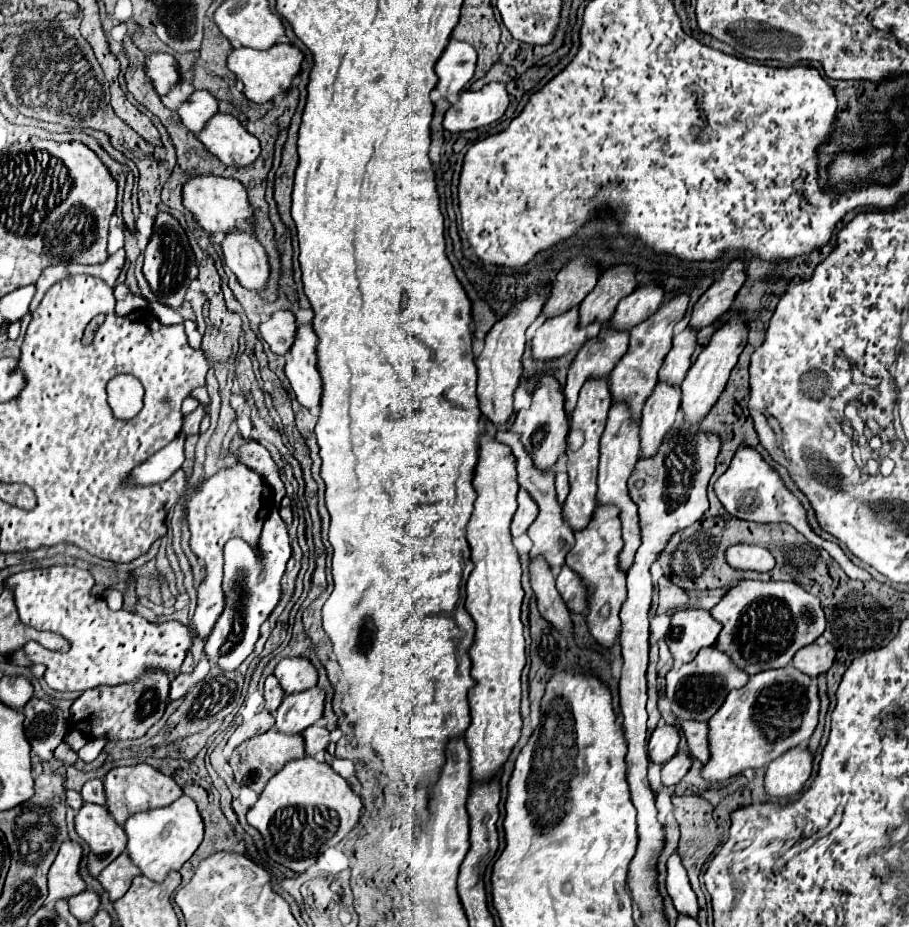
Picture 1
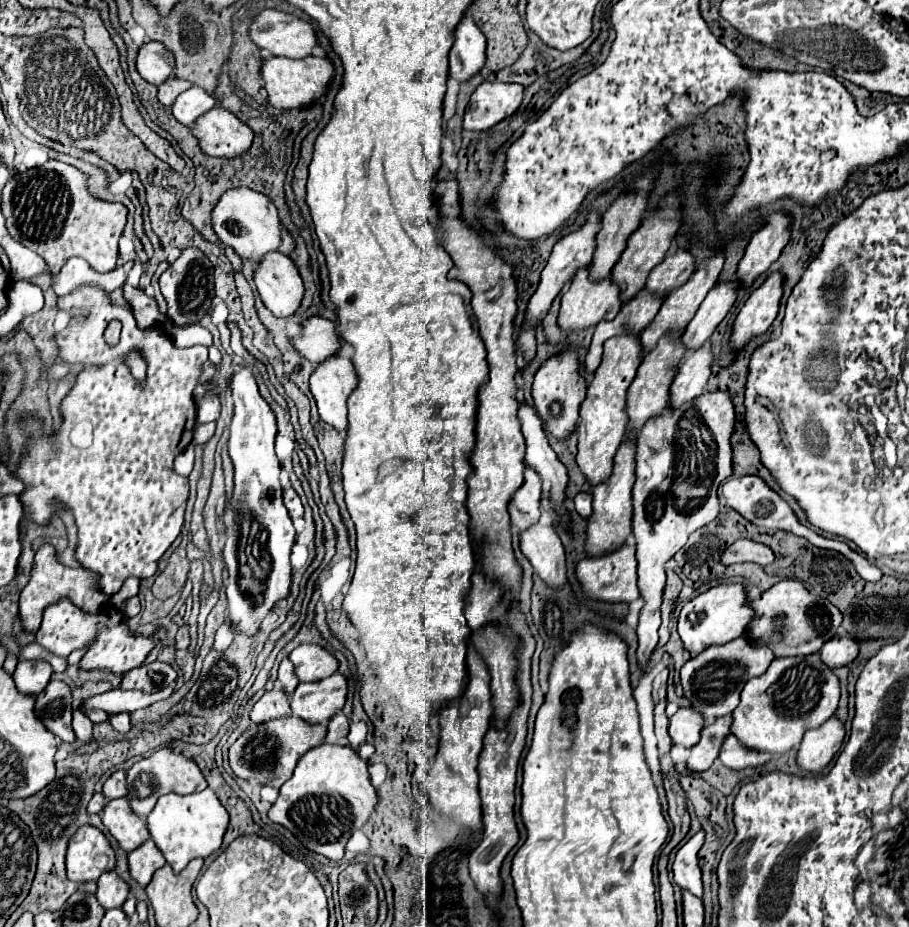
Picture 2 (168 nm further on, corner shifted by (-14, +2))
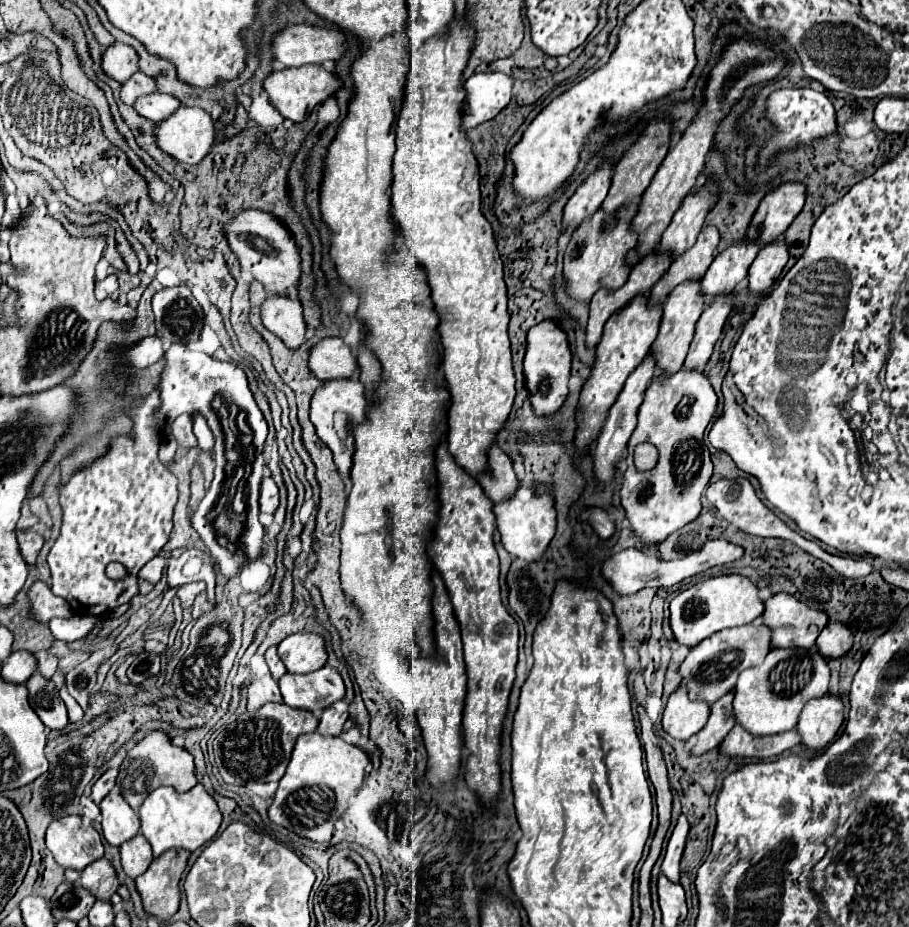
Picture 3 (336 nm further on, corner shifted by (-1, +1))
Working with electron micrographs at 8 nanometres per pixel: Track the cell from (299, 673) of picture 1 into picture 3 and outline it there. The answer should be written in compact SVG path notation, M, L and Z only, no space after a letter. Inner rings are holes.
M302 632L288 636L278 646L278 656L292 674L308 674L326 666L324 640L318 634Z

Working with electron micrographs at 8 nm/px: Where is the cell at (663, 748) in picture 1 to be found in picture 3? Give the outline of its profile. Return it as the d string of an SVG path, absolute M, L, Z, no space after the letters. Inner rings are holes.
M682 684L670 698L664 708L662 728L676 740L688 740L698 734L710 714L710 706L706 702L692 702L686 694L686 686Z

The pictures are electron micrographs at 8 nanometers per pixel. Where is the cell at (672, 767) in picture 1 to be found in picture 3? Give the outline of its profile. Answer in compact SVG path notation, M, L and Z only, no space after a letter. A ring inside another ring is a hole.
M728 692L726 696L722 696L718 702L712 704L710 708L710 718L706 722L706 726L696 734L696 742L692 746L692 754L706 754L710 750L714 750L722 738L734 728L734 712L732 712L732 692Z

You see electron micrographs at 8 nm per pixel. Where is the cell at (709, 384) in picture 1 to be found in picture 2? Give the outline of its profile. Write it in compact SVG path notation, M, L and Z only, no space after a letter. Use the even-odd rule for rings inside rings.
M773 271L767 275L765 283L751 293L747 303L739 311L731 335L733 349L743 349L751 337L765 333L771 327L773 319L777 317L781 297L783 297L783 273Z

